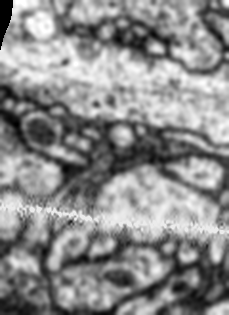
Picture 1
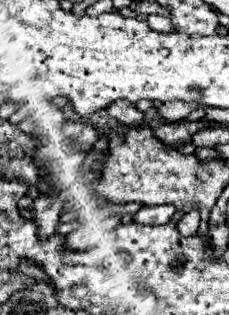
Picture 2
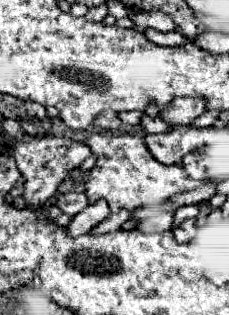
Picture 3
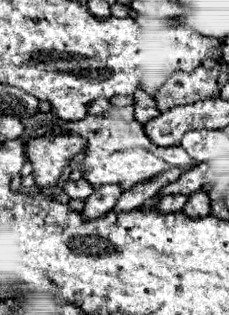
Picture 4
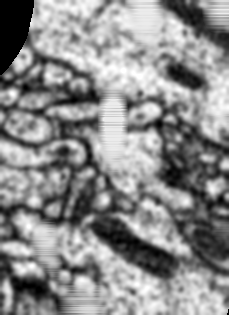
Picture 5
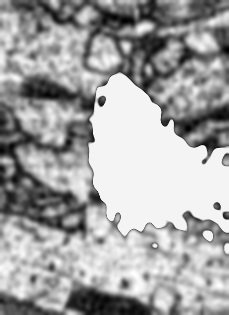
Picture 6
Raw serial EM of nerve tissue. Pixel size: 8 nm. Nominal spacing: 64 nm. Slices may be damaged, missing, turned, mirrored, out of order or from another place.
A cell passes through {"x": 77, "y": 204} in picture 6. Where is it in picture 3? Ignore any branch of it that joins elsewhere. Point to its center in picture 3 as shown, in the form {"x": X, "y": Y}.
{"x": 126, "y": 175}

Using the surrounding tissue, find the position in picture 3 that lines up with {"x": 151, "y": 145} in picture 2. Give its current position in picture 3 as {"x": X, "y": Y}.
{"x": 145, "y": 156}

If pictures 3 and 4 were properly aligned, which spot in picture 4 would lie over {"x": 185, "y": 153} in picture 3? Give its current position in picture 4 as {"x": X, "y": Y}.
{"x": 187, "y": 134}

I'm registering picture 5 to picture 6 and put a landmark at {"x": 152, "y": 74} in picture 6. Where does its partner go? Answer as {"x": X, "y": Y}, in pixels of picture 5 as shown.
{"x": 63, "y": 212}

